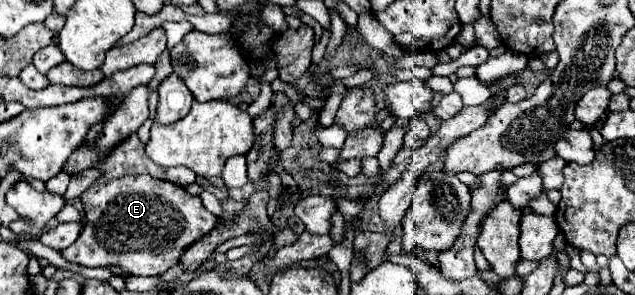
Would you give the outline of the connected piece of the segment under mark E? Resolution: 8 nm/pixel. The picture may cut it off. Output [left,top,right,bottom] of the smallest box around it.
[60,176,218,276]

